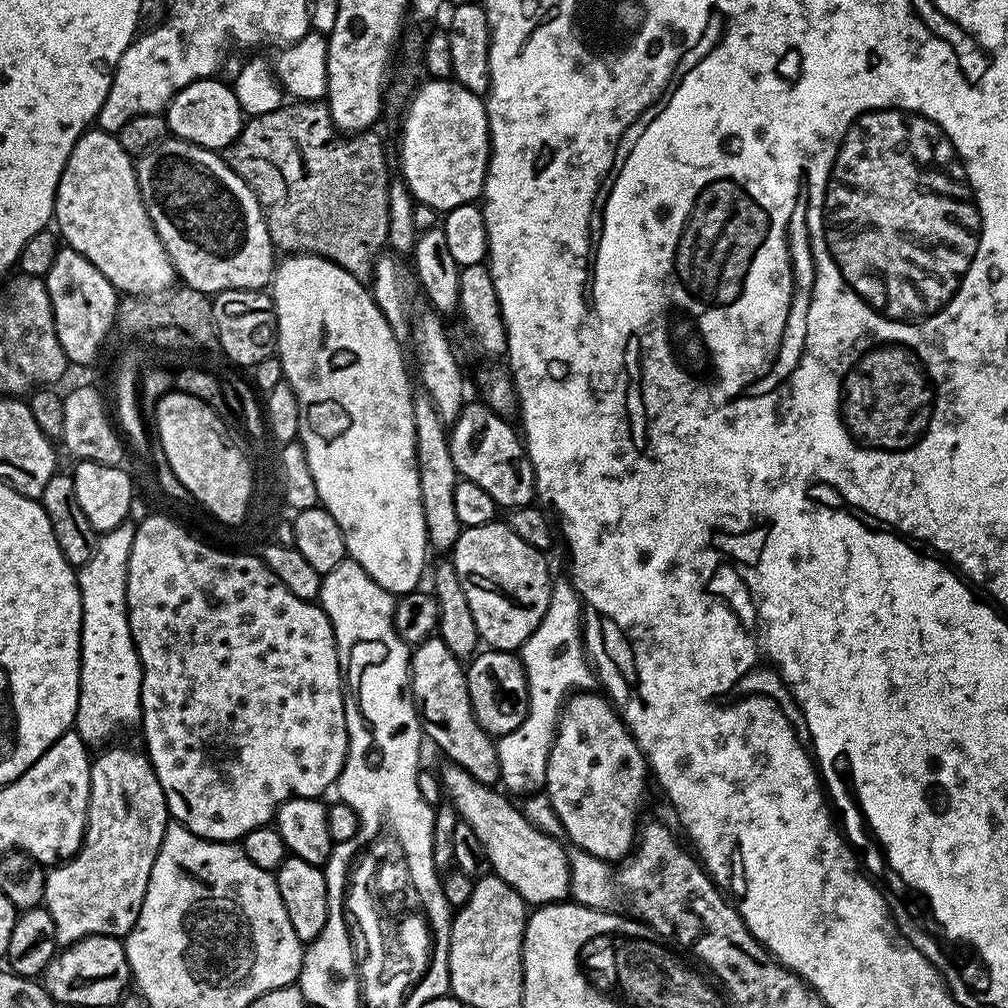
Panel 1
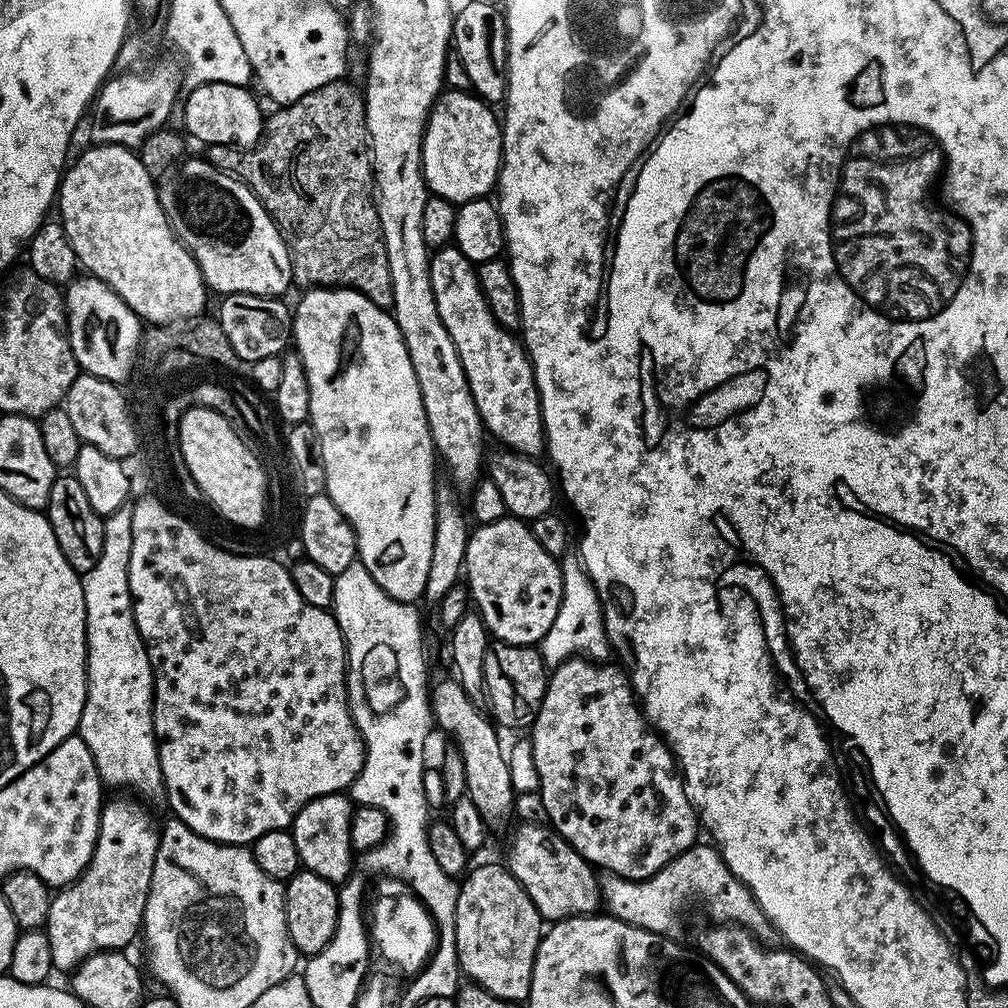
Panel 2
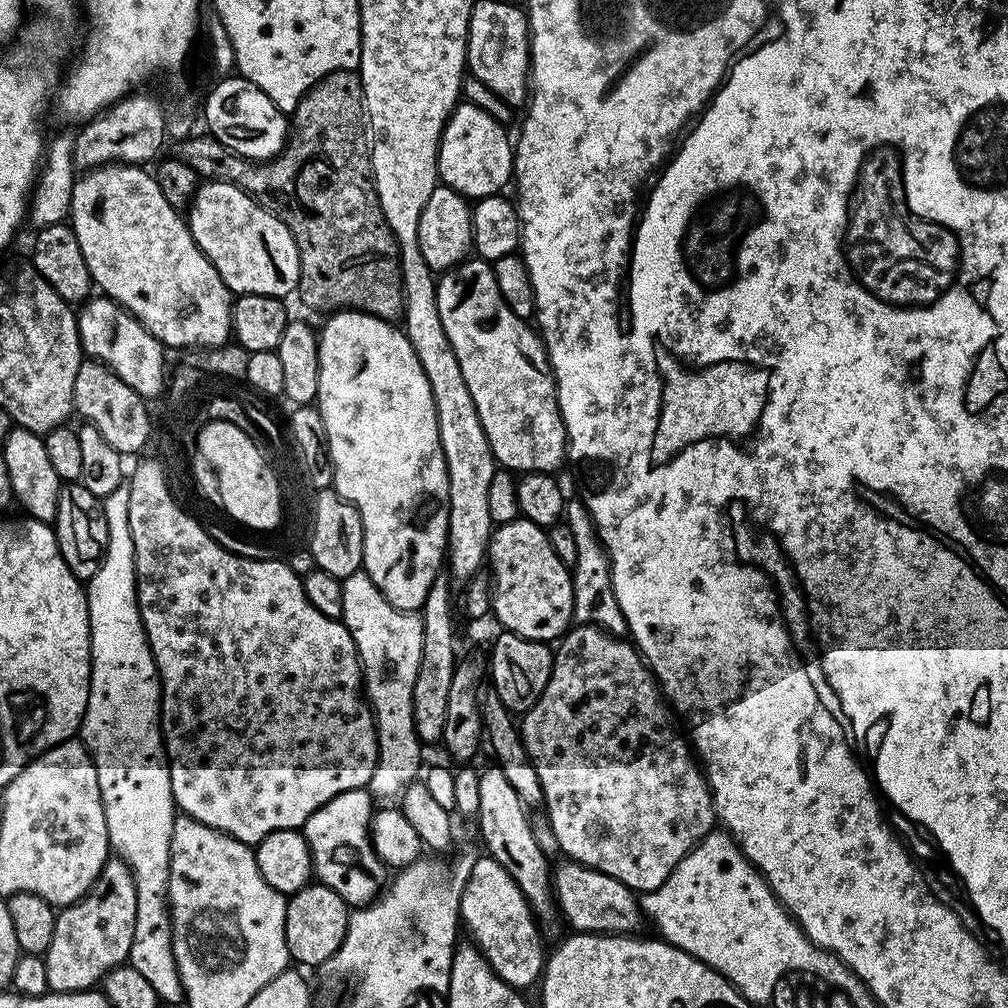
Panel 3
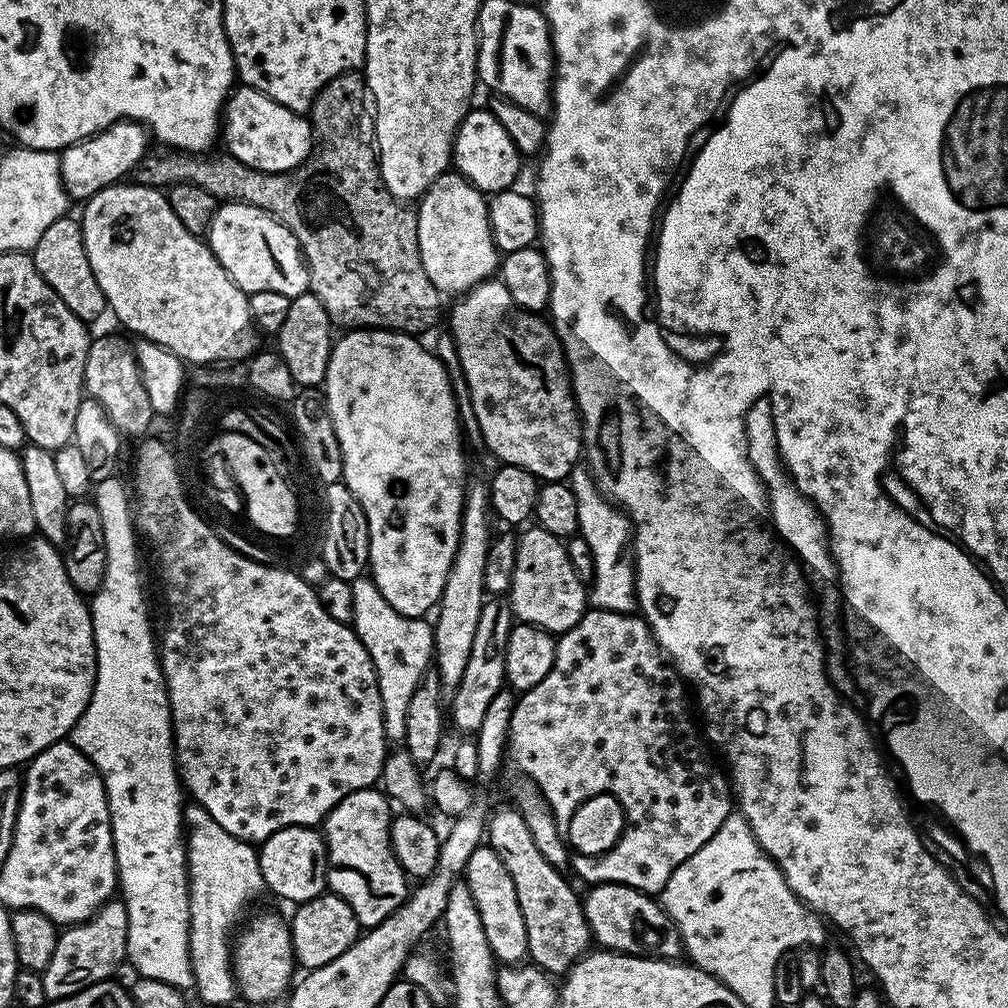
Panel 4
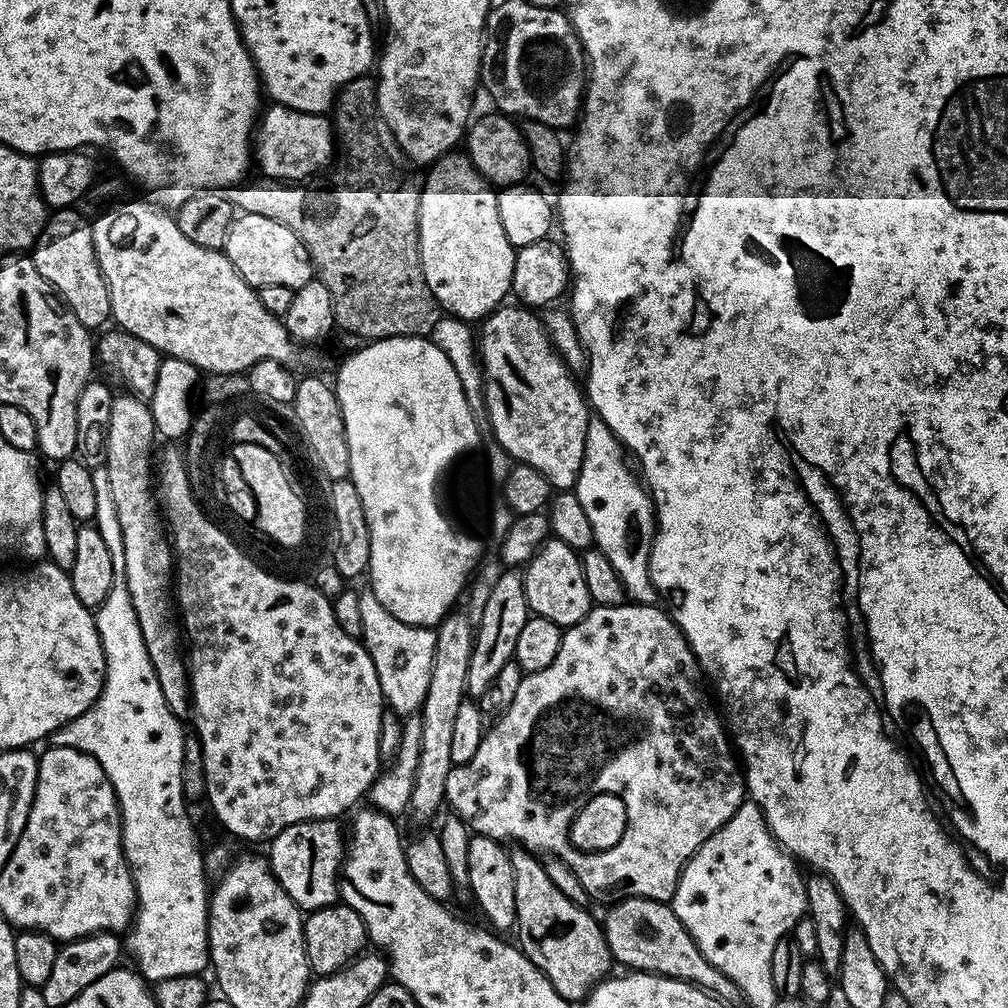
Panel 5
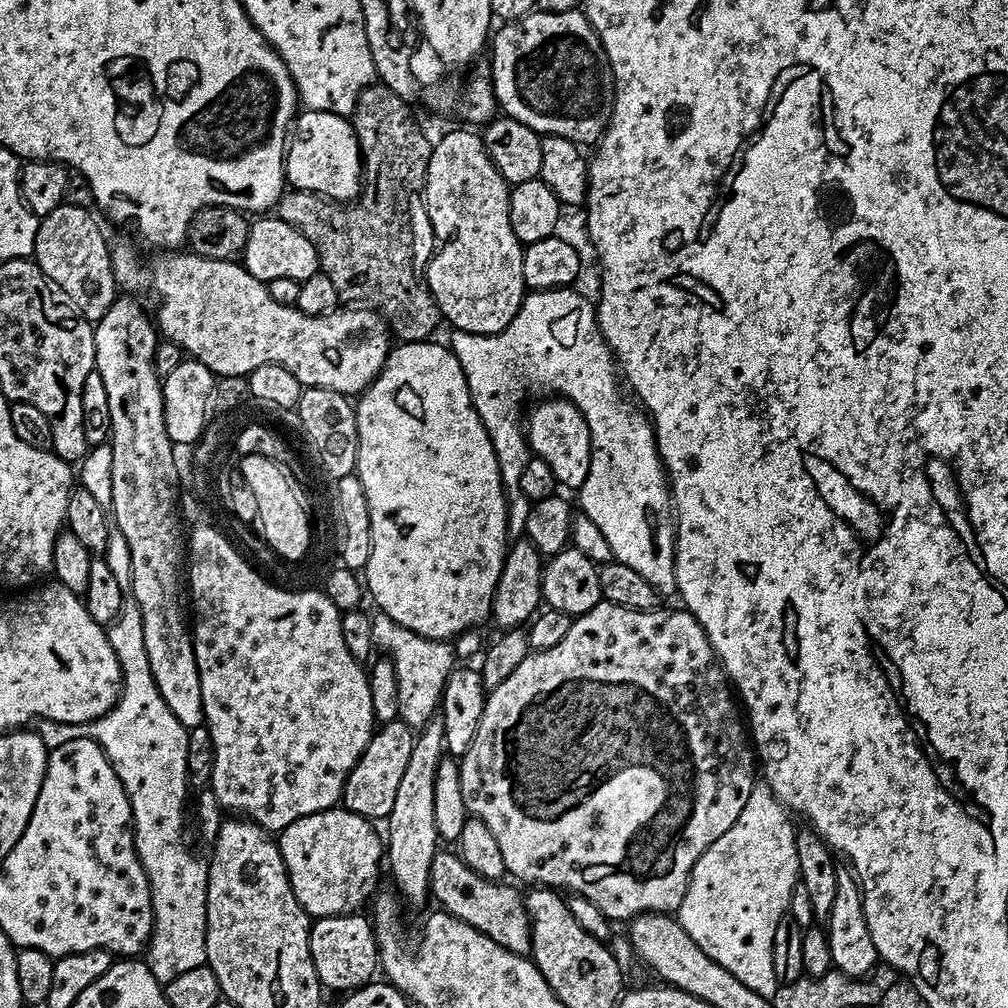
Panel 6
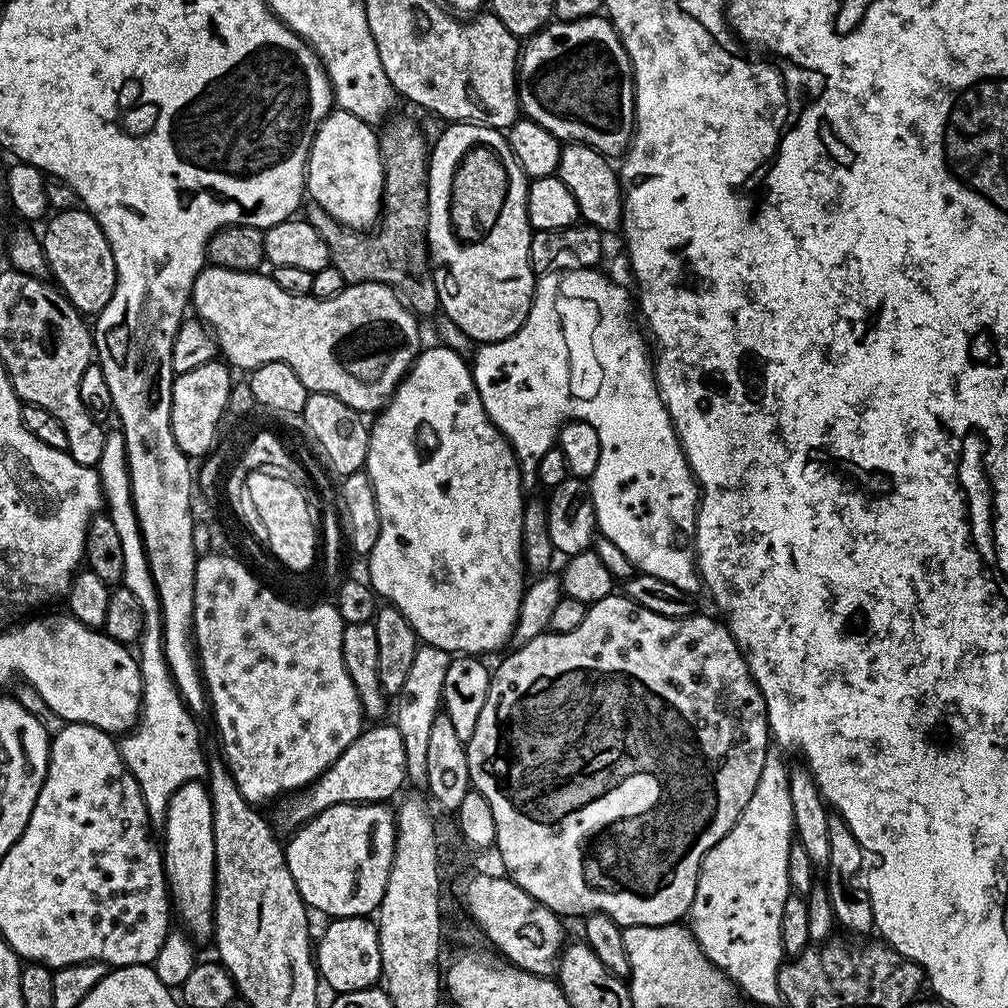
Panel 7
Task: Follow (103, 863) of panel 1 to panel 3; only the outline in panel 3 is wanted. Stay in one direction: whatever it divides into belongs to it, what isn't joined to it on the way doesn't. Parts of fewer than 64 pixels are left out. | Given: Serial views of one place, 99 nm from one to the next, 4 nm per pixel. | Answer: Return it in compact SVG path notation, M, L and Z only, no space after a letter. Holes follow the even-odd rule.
M109 858L100 867L100 873L92 889L84 893L78 902L74 902L68 908L61 908L56 913L54 939L43 955L49 989L54 992L86 992L95 989L109 972L121 967L127 961L130 942L134 942L134 922L137 918L138 894L134 878L123 860Z

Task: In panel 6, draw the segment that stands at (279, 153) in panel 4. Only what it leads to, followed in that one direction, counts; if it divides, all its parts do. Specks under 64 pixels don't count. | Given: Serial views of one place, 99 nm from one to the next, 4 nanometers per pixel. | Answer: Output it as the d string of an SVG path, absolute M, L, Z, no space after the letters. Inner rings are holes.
M301 111L294 121L290 140L284 153L284 175L293 189L316 192L337 202L351 202L360 195L360 139L356 137L349 117L333 112Z

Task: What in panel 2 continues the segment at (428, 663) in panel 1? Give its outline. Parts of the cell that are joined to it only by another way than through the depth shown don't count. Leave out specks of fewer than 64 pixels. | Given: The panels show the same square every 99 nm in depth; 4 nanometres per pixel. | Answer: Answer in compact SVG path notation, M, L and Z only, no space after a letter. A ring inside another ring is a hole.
M454 678L440 680L437 684L435 681L431 685L430 703L435 727L437 729L445 728L456 739L453 741L462 754L462 766L466 766L466 786L468 787L466 795L472 799L474 806L478 806L478 814L482 814L484 823L488 825L489 829L496 830L496 828L502 827L512 812L514 793L510 782L510 766L508 765L506 748L505 745L500 745L499 734L501 735L501 733L498 731L497 725L485 713L485 717L480 713L481 709L474 702L470 702L466 690L462 690L462 686Z

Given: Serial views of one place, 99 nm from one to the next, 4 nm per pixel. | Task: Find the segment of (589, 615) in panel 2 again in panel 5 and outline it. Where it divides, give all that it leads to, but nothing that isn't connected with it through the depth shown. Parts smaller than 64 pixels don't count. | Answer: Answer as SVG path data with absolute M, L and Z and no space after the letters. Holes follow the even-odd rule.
M598 418L589 419L584 461L574 491L578 502L582 502L582 510L586 510L586 518L590 518L595 547L607 558L610 566L614 566L625 593L637 604L656 604L658 593L648 569L652 540L658 527L656 515L647 488L638 479L633 465L624 461L624 456L625 449L610 426Z

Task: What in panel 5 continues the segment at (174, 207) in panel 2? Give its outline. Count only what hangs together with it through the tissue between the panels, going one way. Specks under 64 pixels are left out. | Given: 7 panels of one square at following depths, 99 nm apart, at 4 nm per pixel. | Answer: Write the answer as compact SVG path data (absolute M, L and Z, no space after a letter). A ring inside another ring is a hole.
M240 214L235 217L232 221L232 225L230 226L230 234L226 238L226 242L224 243L223 253L227 256L230 263L236 267L238 270L238 274L243 280L245 280L248 285L252 288L259 290L262 286L290 286L293 290L297 288L301 288L302 286L306 286L306 282L310 282L314 278L314 269L312 266L312 259L308 257L308 251L306 250L306 246L302 246L302 242L300 241L300 237L294 234L294 230L286 230L286 226L282 226L282 222L274 222L271 218L262 218L262 214Z

